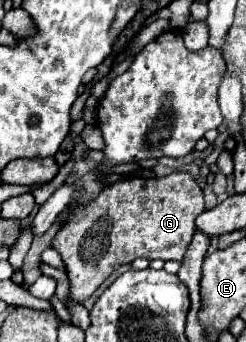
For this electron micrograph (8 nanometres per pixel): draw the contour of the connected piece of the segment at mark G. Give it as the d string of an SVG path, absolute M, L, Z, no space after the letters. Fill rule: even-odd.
M184 171L170 173L166 177L152 177L152 179L138 177L138 179L126 179L126 181L116 181L112 185L106 185L88 205L76 207L72 211L72 215L66 219L62 229L54 235L50 245L60 253L66 265L66 275L70 279L68 299L78 305L84 303L110 277L112 271L132 263L138 257L182 261L192 241L192 235L196 231L194 219L202 211L204 211L202 189L192 179L192 175Z

